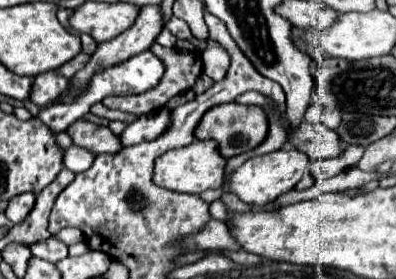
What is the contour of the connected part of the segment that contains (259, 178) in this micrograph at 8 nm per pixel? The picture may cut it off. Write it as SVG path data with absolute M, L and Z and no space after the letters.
M284 148L284 150L276 150L276 152L270 152L270 154L254 156L250 160L246 160L240 168L236 168L226 178L222 188L224 188L224 192L236 194L248 206L262 208L262 206L274 202L278 196L290 192L308 168L310 168L310 158L306 158L306 154L302 154L294 148Z

